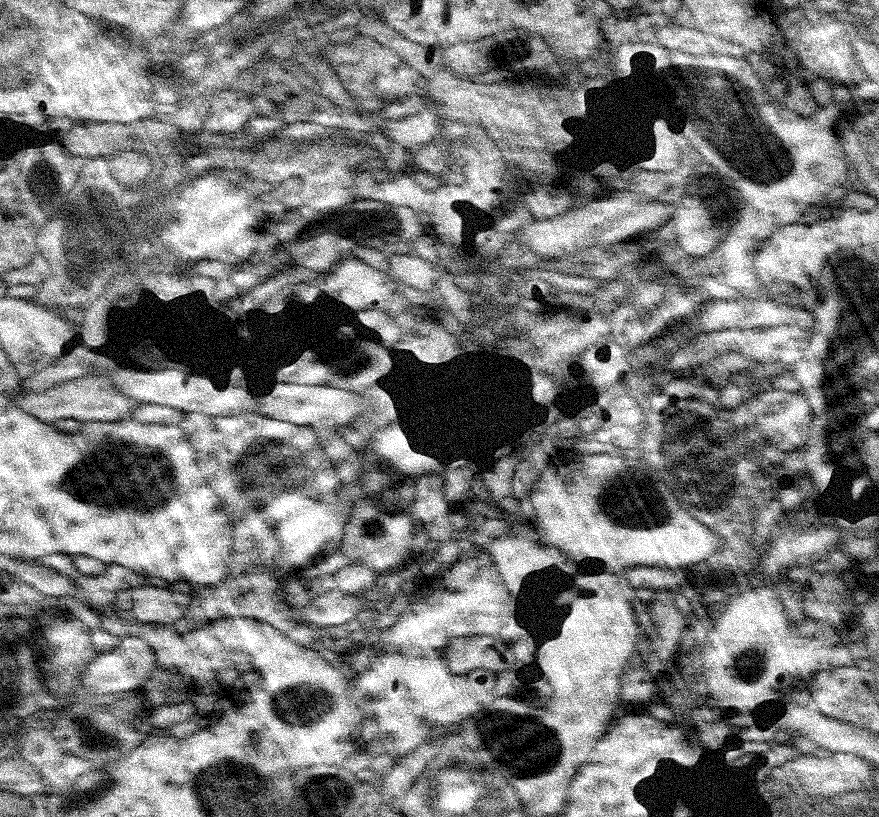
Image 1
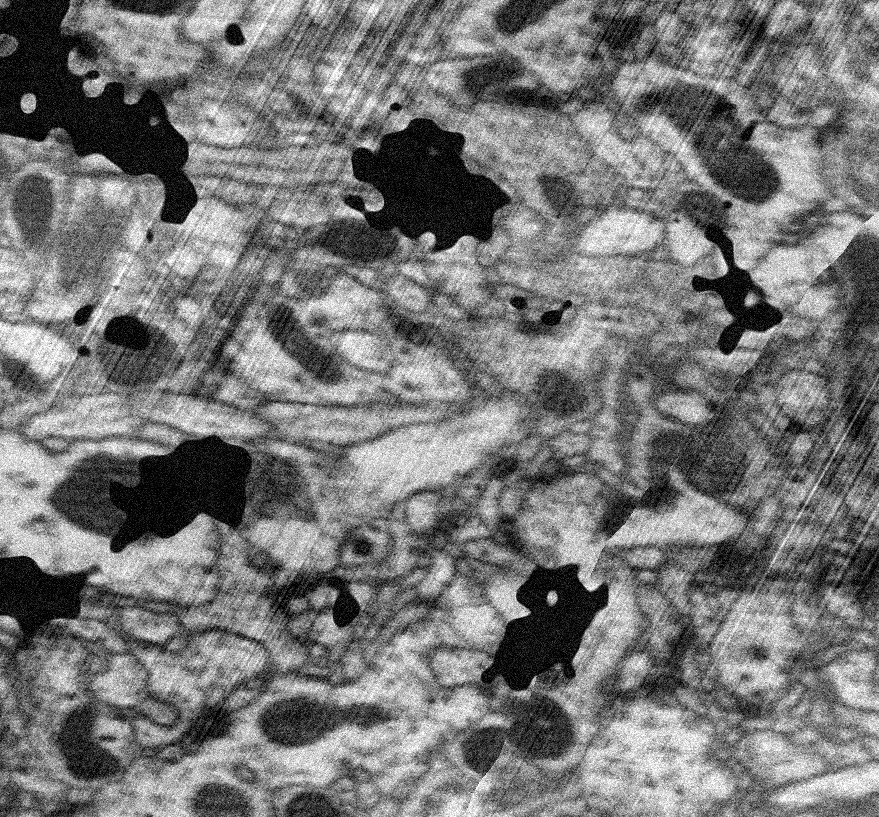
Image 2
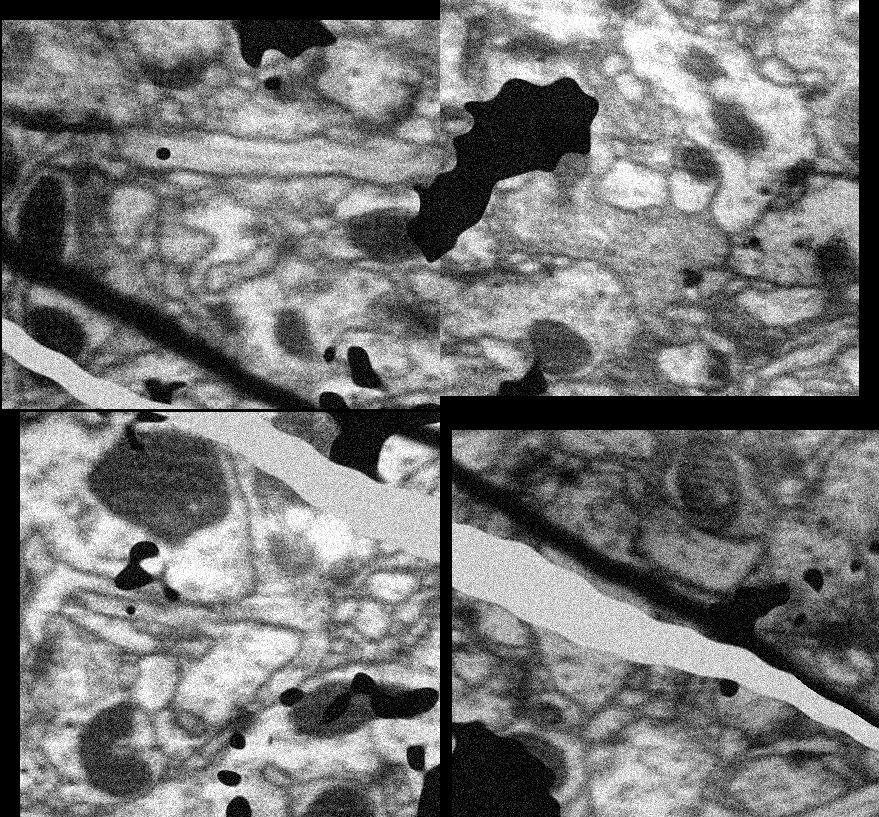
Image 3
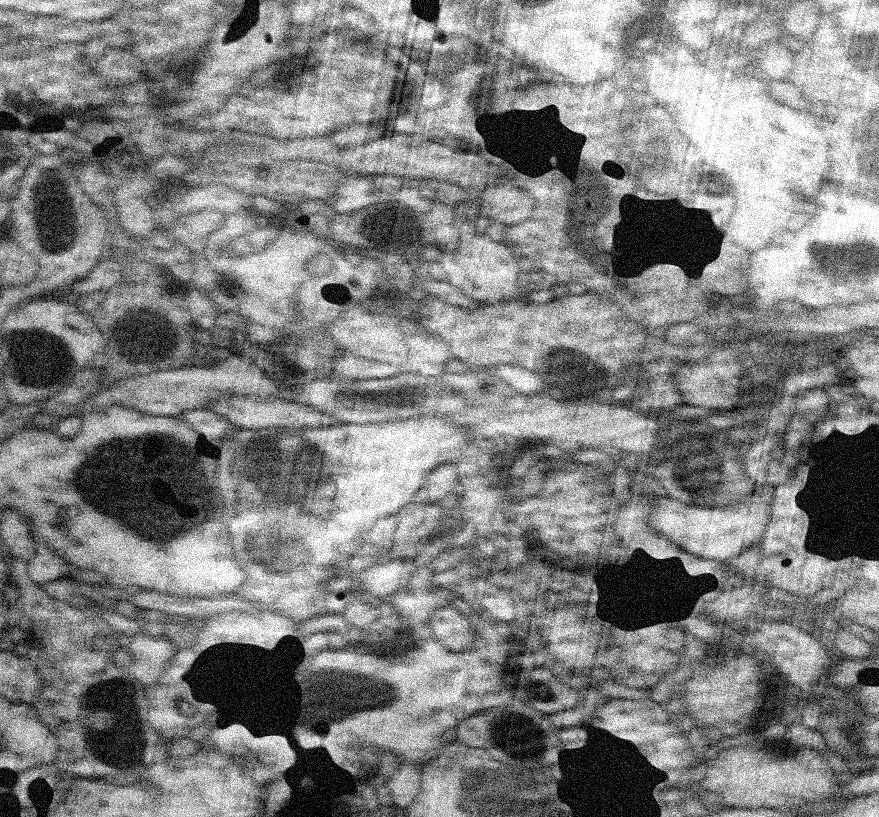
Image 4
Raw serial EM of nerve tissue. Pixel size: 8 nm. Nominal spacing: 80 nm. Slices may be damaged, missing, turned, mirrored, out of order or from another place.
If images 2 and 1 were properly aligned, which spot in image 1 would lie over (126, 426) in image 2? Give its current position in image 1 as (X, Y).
(138, 408)

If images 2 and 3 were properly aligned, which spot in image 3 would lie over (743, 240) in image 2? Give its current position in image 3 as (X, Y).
(737, 201)

